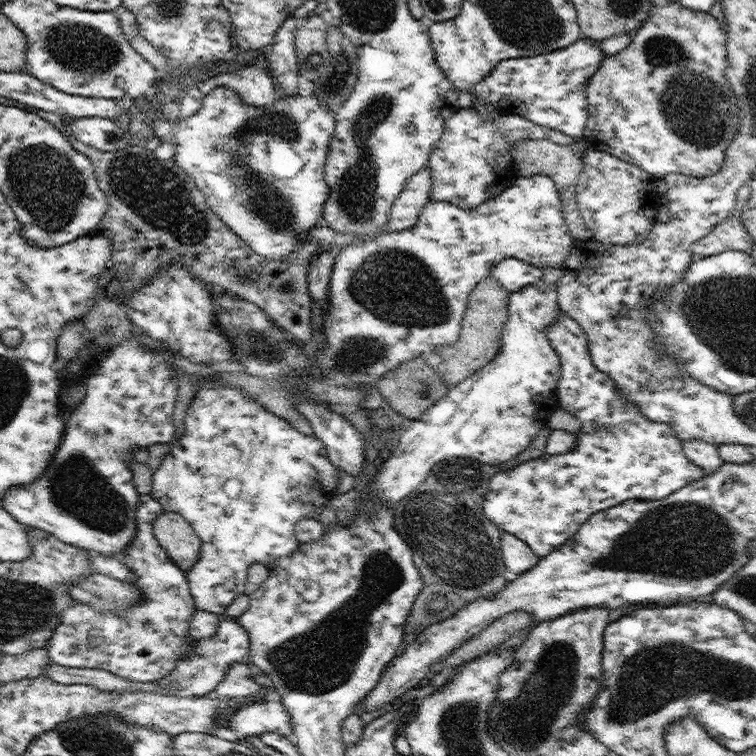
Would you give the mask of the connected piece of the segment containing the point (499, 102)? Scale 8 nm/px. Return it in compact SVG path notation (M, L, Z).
M588 37L579 38L570 46L535 57L508 58L500 61L484 80L472 88L474 104L492 103L506 115L516 115L553 128L575 140L582 138L589 117L586 86L605 54L600 42Z

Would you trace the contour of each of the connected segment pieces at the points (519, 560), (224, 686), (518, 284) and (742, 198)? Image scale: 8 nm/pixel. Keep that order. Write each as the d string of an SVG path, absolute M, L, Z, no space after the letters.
M502 531L500 535L503 563L510 576L516 576L530 570L539 561L539 556L526 542L507 532Z
M238 661L231 664L222 682L216 686L212 696L216 700L242 702L260 689L254 678L255 668L249 662Z
M506 258L494 264L491 275L508 291L514 293L520 291L524 286L542 278L542 270L532 264L520 262L518 258Z
M751 181L739 188L736 204L732 214L720 225L712 227L712 231L690 247L690 252L698 260L704 257L724 253L725 250L740 250L752 255L752 238L744 228L742 211L751 195Z

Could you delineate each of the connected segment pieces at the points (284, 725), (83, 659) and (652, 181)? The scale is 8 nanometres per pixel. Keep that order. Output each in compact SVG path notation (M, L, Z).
M274 696L270 699L244 703L244 706L240 706L240 711L234 711L228 718L225 728L234 731L238 742L240 739L247 740L270 732L291 739L294 732L288 711Z
M139 495L135 537L121 553L133 574L130 582L141 590L141 600L121 614L96 612L83 602L73 602L62 613L61 623L50 637L47 653L52 663L69 669L102 669L134 682L157 682L176 668L180 656L193 649L196 640L191 640L187 632L195 602L185 571L166 554L154 536L155 520L165 510L152 497Z
M588 148L583 169L577 178L577 205L591 232L591 240L601 245L636 245L644 242L654 228L658 208L665 203L658 193L655 175L605 150Z

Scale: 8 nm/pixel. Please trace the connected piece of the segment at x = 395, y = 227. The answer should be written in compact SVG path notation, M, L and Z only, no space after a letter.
M420 169L417 173L414 173L405 184L404 190L396 198L392 205L390 216L384 229L378 232L378 236L385 232L402 231L412 228L421 215L424 205L431 200L430 191L432 186L432 177L430 169Z

